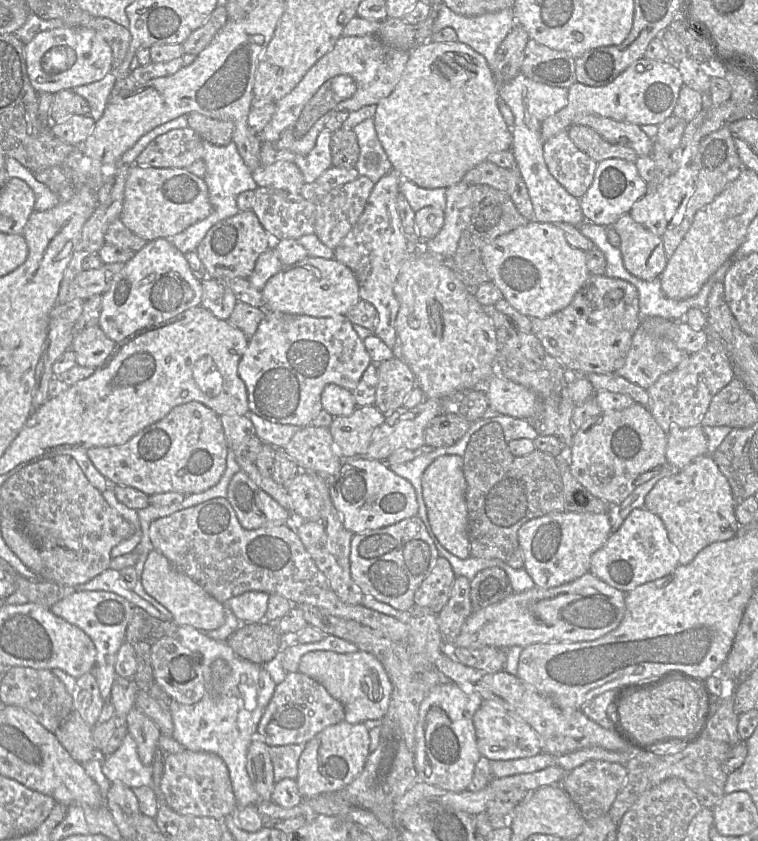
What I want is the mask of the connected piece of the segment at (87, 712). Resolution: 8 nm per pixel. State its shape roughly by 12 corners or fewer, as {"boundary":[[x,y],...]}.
{"boundary":[[93,672],[76,679],[73,711],[93,728],[104,700]]}

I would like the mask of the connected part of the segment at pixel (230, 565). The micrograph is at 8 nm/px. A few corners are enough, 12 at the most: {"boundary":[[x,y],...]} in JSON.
{"boundary":[[218,497],[155,519],[156,549],[221,603],[275,593],[407,644],[345,604],[293,525],[246,530]]}

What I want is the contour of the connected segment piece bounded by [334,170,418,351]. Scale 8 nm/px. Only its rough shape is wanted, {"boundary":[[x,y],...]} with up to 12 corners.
{"boundary":[[395,170],[375,185],[335,249],[397,351],[394,285],[412,252]]}

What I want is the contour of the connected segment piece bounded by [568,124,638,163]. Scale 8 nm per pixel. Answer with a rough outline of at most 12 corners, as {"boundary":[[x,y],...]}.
{"boundary":[[572,124],[568,135],[597,163],[635,162],[633,149],[606,141],[588,126]]}

